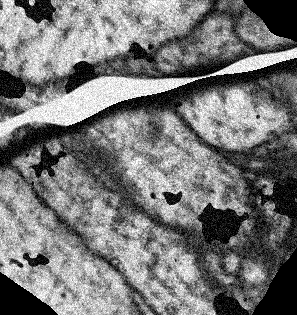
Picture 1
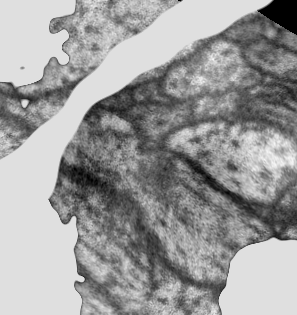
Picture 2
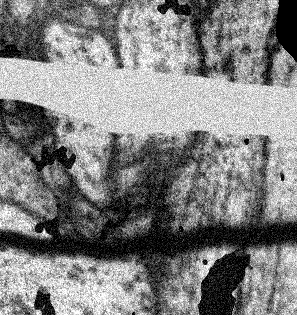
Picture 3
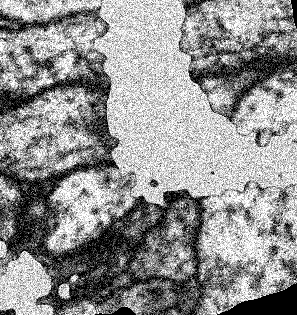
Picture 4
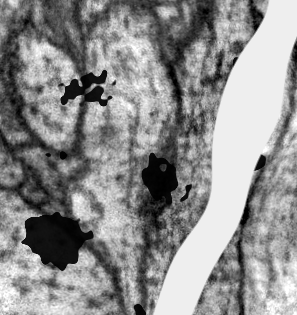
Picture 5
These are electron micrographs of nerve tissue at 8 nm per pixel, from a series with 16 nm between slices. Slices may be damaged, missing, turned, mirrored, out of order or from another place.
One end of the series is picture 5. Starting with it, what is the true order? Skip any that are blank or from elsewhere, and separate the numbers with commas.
5, 1, 2, 4, 3

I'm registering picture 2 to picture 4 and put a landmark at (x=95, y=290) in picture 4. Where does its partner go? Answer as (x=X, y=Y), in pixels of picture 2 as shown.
(x=292, y=90)

